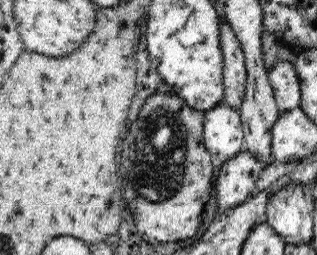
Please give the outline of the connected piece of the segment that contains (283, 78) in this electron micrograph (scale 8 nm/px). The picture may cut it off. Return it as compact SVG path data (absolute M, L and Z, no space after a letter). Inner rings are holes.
M279 61L268 72L268 77L281 112L300 106L300 78L291 62Z

